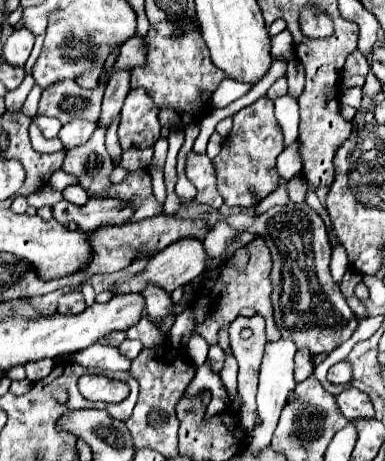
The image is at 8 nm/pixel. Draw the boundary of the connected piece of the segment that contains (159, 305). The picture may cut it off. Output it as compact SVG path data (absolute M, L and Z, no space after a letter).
M148 288L148 292L142 294L146 298L146 314L154 320L162 320L164 316L172 314L172 300L166 292L160 292L160 288Z

